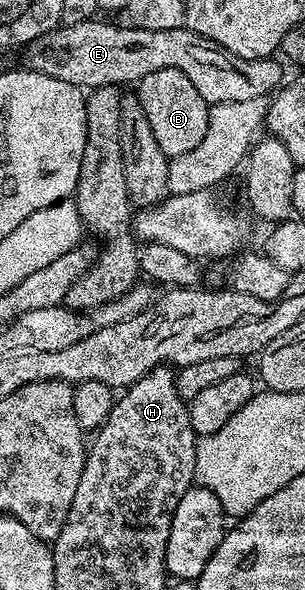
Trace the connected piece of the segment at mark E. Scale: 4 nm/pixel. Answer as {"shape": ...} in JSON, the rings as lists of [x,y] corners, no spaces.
{"shape":[[[93,18],[82,20],[81,23],[65,24],[51,32],[40,33],[31,44],[34,54],[29,58],[30,69],[84,90],[123,86],[125,82],[133,84],[157,70],[177,69],[193,82],[203,100],[211,106],[249,104],[261,96],[270,97],[284,83],[283,68],[278,59],[235,59],[219,44],[185,26],[173,30],[145,30],[138,26],[125,28],[97,21]]]}

